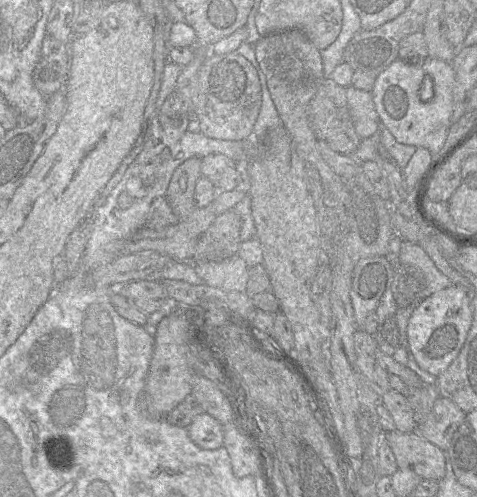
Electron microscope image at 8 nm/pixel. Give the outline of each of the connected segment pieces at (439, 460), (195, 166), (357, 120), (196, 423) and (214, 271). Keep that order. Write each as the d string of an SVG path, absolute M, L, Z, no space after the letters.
M386 432L398 469L410 470L422 479L440 481L446 474L446 451L423 438L418 432Z
M198 157L188 159L175 170L171 177L164 197L178 222L194 210L194 190L202 176L201 161L202 159Z
M346 87L348 108L357 135L362 139L371 137L380 129L380 120L373 102L372 92Z
M207 413L194 418L186 428L190 439L204 450L216 450L223 446L223 425Z
M238 254L222 261L197 262L194 268L208 286L227 292L245 292L249 267Z

